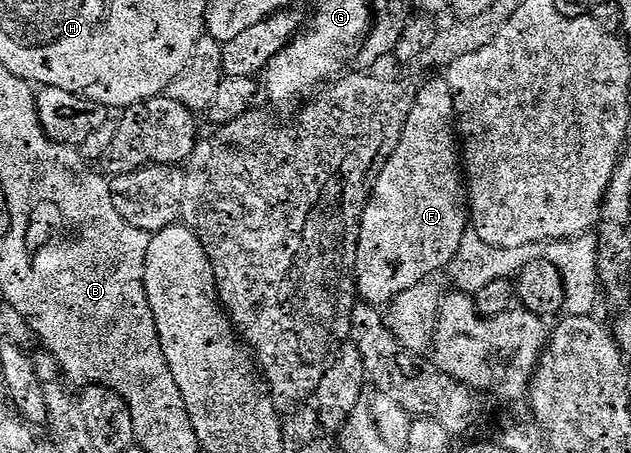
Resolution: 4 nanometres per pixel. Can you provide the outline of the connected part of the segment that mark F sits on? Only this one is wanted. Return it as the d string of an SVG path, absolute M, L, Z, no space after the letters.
M434 76L431 82L423 84L414 94L412 112L408 112L408 120L404 124L404 132L400 136L400 144L396 152L384 164L384 168L376 175L370 192L370 201L366 203L366 211L360 224L360 240L358 241L358 251L356 252L356 264L352 271L353 277L358 277L358 294L363 303L375 308L385 307L394 298L400 296L405 289L412 288L418 281L437 275L437 270L445 271L450 262L460 252L461 242L464 240L465 232L468 229L468 191L464 185L464 163L459 157L460 139L456 133L456 123L454 121L454 101L452 100L452 88L448 88L445 77Z

